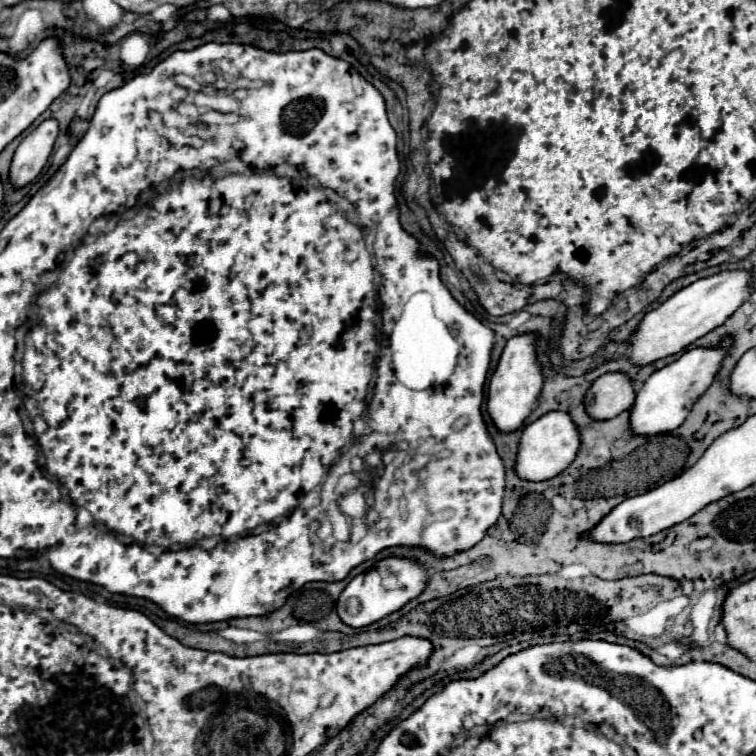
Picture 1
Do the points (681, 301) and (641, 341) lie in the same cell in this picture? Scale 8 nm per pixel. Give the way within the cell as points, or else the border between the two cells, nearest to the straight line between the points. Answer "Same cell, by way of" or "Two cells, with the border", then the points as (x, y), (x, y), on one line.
Same cell, by way of (665, 317)

